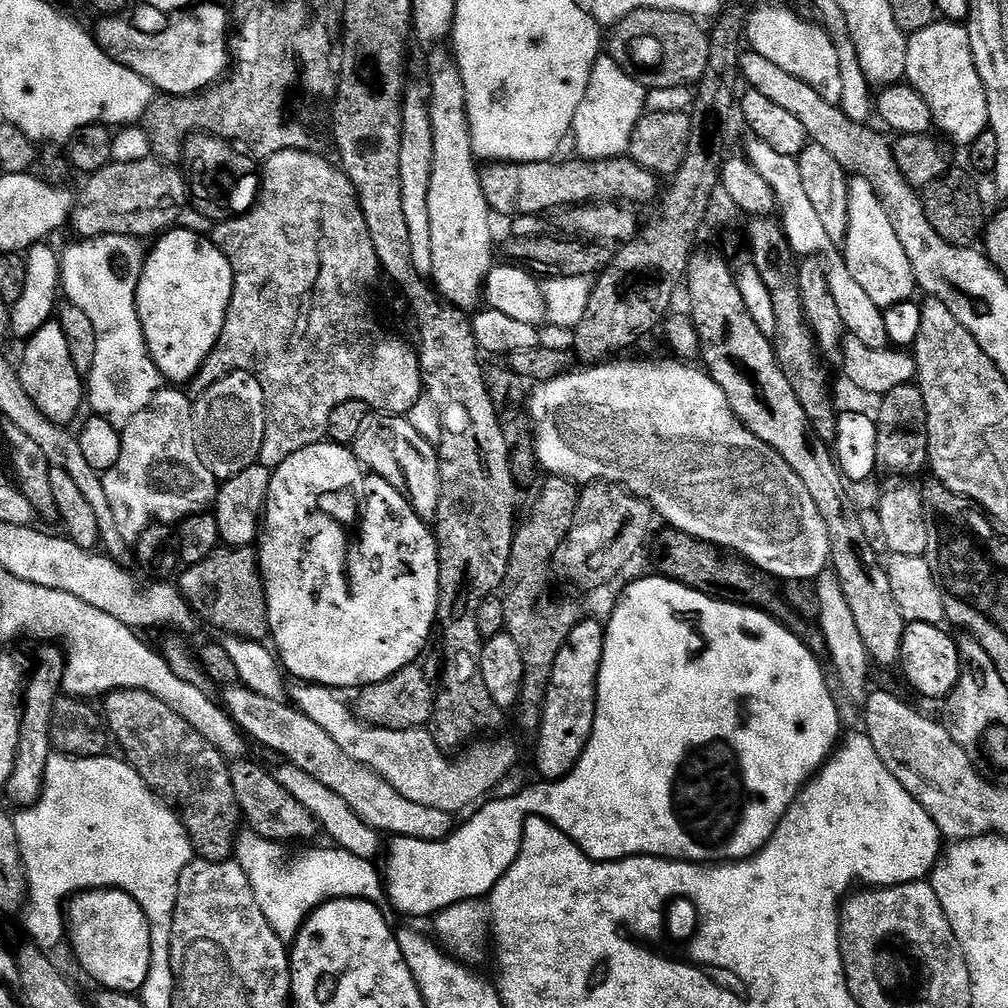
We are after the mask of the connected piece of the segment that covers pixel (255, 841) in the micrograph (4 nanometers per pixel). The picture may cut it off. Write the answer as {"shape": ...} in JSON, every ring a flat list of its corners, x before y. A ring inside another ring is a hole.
{"shape":[[246,830,239,833,234,849,235,859,242,866,242,870,246,870,246,878,250,878,250,886,258,898,262,914,266,914,266,922,270,922,272,929,285,942,295,941,305,920,329,900,369,900,371,904,378,905,385,903,386,884,381,873,380,876,376,873,377,865,368,860,358,859,353,852,345,852,343,848,329,847,312,848,301,856,291,856,290,853,280,849,283,847,278,846,277,841,267,840,256,831]]}

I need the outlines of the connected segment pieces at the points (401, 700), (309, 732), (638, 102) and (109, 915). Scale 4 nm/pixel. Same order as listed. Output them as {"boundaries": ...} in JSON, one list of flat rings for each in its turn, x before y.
{"boundaries":[[[429,654,421,655,413,664,407,664,398,674,381,684,369,684,359,693,360,700,364,703,362,716,369,725,394,730,410,730,411,728,424,728,433,719,436,709,438,681,441,679,442,664]],[[242,684,229,685,223,691,221,703,245,737,254,738,270,751,285,756,293,764,293,769,313,776,340,795,365,823,380,834,392,832,393,837,409,836,415,840,444,840,452,835,453,813,430,810,428,806,418,806,416,802,402,798,380,776,354,762,324,730,283,699,264,697]],[[602,54,592,67,588,89,582,106,572,123,571,135,576,136,576,148,585,160,615,160,627,153,634,130,645,116,646,89,629,72,624,71,611,55]],[[116,888,84,892,66,908,66,940,76,951,76,960,108,992,136,994,141,991,151,968,151,926,141,905]]]}

